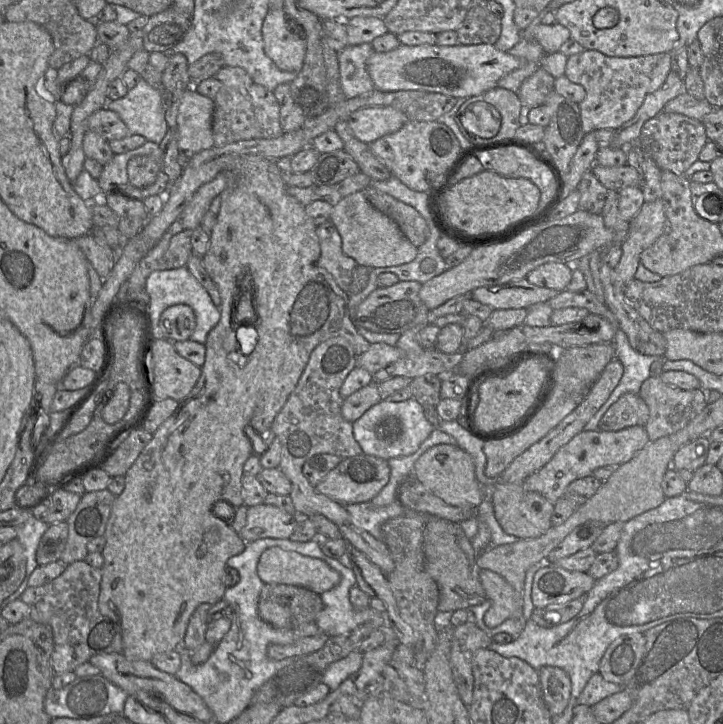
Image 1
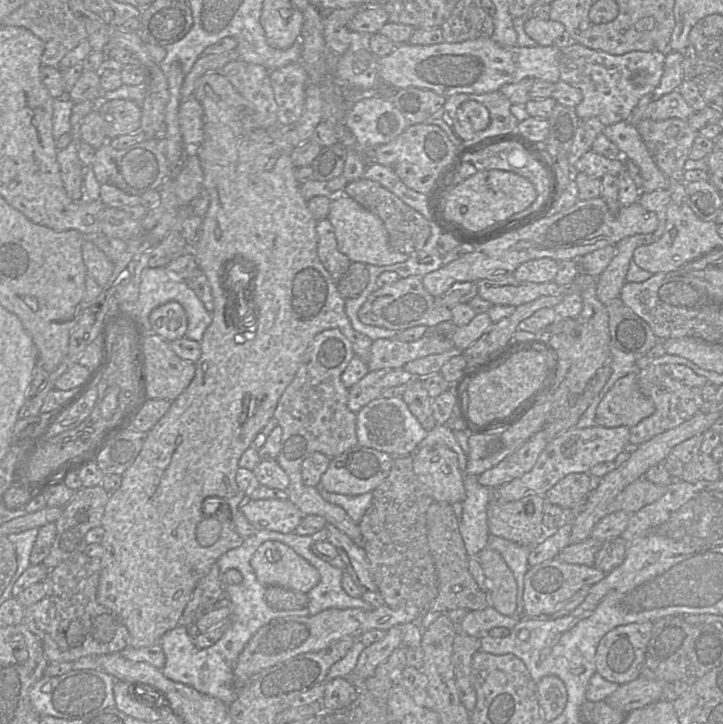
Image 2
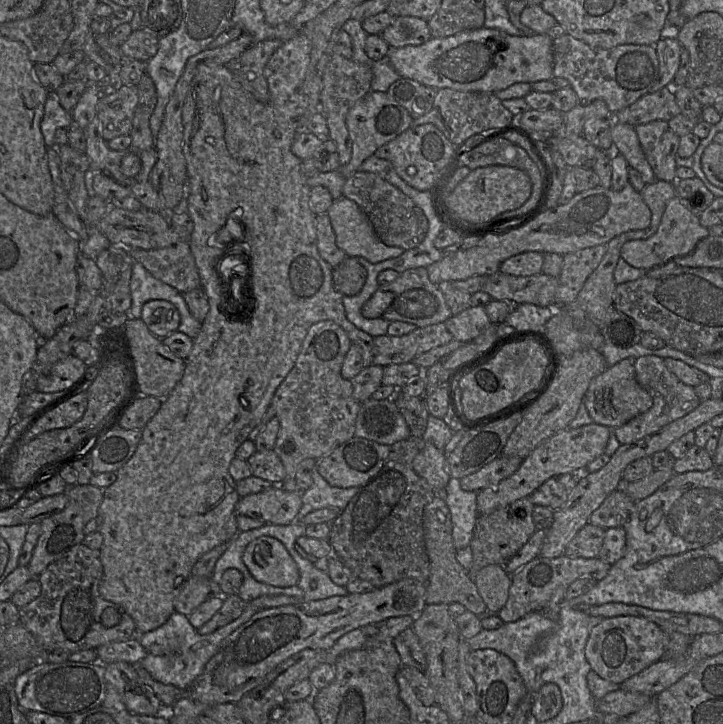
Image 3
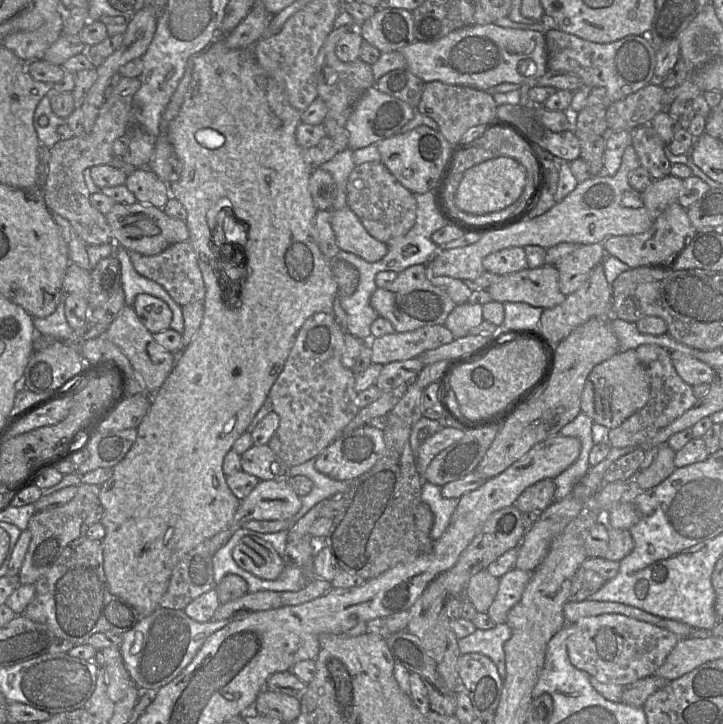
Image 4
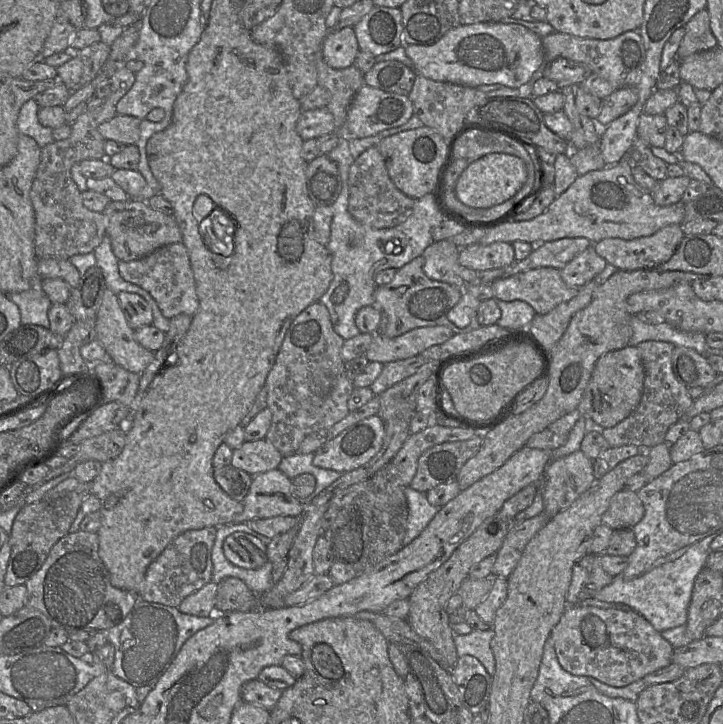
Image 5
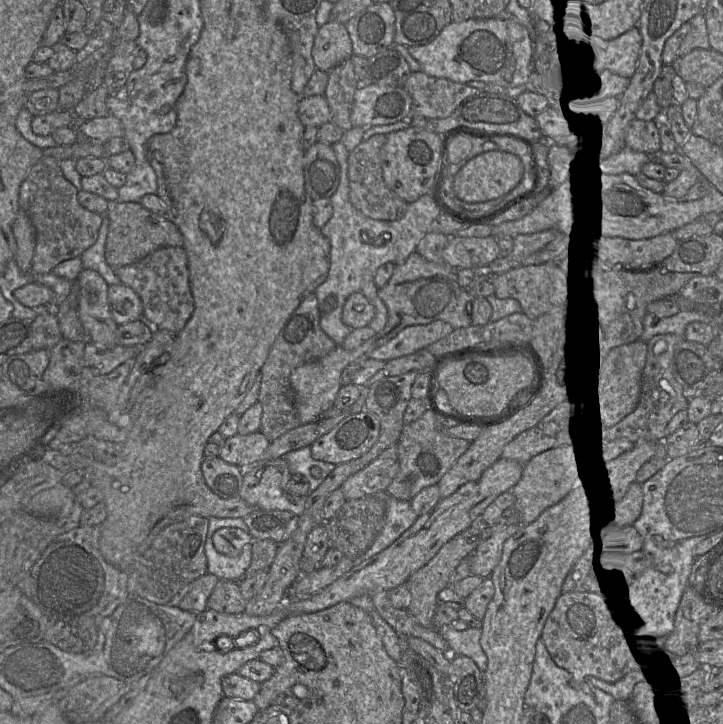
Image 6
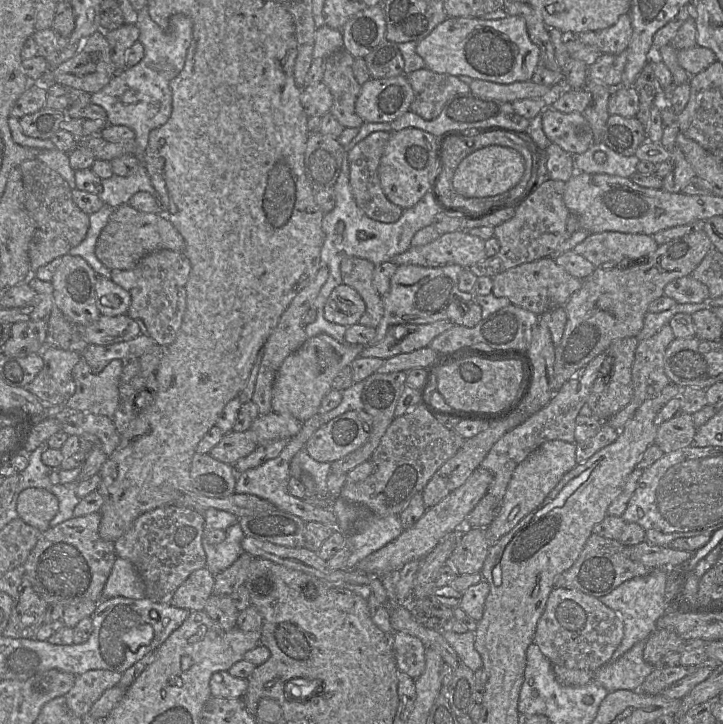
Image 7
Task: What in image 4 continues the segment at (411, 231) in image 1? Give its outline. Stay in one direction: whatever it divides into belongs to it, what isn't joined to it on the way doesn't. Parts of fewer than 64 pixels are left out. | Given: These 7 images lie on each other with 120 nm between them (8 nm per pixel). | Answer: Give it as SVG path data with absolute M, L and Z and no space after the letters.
M381 161L365 162L353 168L347 179L346 202L367 232L383 243L405 235L415 224L417 205L414 194Z

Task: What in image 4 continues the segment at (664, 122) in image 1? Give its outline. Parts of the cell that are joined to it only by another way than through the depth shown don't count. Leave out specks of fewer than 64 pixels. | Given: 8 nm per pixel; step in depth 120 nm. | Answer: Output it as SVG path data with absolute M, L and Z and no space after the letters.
M650 124L635 127L631 131L631 137L640 166L648 171L652 179L657 180L668 176L671 163L664 153L667 145Z

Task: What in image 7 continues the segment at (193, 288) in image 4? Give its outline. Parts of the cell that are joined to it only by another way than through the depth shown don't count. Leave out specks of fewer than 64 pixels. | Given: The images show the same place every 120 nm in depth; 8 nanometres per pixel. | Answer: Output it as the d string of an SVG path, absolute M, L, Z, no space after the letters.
M168 249L153 251L142 257L129 270L111 270L111 280L127 290L131 304L127 315L141 319L156 343L168 347L176 339L186 310L186 286L191 272L191 263L184 252Z

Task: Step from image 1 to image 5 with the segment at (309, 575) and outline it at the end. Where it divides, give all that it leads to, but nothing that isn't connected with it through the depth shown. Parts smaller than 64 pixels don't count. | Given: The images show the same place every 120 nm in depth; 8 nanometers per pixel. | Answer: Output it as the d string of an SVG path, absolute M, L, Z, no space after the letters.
M244 532L229 535L223 543L223 551L233 565L244 569L258 569L268 561L266 545Z

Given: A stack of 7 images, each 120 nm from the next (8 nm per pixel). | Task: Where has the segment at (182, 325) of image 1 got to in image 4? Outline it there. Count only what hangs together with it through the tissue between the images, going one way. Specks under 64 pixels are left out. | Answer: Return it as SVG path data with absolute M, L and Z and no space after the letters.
M139 294L135 297L132 307L150 333L156 334L170 328L172 311L161 299Z

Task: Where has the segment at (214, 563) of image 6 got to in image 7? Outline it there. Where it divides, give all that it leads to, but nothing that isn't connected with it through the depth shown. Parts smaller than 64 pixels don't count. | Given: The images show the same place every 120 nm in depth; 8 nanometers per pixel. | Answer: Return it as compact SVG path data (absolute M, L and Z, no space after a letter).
M240 523L229 526L226 530L226 538L218 544L209 544L206 538L202 538L203 549L206 554L206 568L217 575L230 567L243 553L241 541L245 537Z

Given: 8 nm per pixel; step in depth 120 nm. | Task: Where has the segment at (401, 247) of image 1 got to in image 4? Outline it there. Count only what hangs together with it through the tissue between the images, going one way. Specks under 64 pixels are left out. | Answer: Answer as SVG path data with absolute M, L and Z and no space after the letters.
M348 206L331 210L331 226L339 249L367 262L379 261L388 251L387 245L373 238Z

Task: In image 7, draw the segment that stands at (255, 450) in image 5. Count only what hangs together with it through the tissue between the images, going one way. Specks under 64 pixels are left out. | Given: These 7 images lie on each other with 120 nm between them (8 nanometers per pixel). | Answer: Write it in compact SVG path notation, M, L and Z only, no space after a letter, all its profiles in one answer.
M253 430L225 434L222 440L210 451L210 455L226 464L234 465L259 446L257 435Z

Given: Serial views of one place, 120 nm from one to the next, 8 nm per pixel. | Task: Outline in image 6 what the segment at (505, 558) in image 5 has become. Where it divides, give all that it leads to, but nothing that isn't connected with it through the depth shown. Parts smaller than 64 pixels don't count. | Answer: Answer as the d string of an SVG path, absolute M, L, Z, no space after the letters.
M507 523L486 525L479 544L468 558L472 574L490 578L501 559L504 543L521 528L521 525Z

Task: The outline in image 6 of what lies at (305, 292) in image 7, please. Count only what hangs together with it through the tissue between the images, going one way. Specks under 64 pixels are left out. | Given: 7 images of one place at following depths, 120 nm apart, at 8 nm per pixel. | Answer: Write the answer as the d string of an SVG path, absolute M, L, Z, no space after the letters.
M312 293L301 301L286 321L261 368L262 377L258 402L262 405L263 413L260 431L270 442L302 425L294 406L290 385L292 371L299 366L322 358L337 346L323 332L319 321L319 304L315 293Z

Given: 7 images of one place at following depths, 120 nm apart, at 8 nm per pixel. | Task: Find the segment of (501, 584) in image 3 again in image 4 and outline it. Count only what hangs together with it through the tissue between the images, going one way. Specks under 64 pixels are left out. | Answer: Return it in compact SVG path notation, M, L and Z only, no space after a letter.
M486 570L474 574L467 583L464 594L480 613L487 613L499 588L499 579Z

